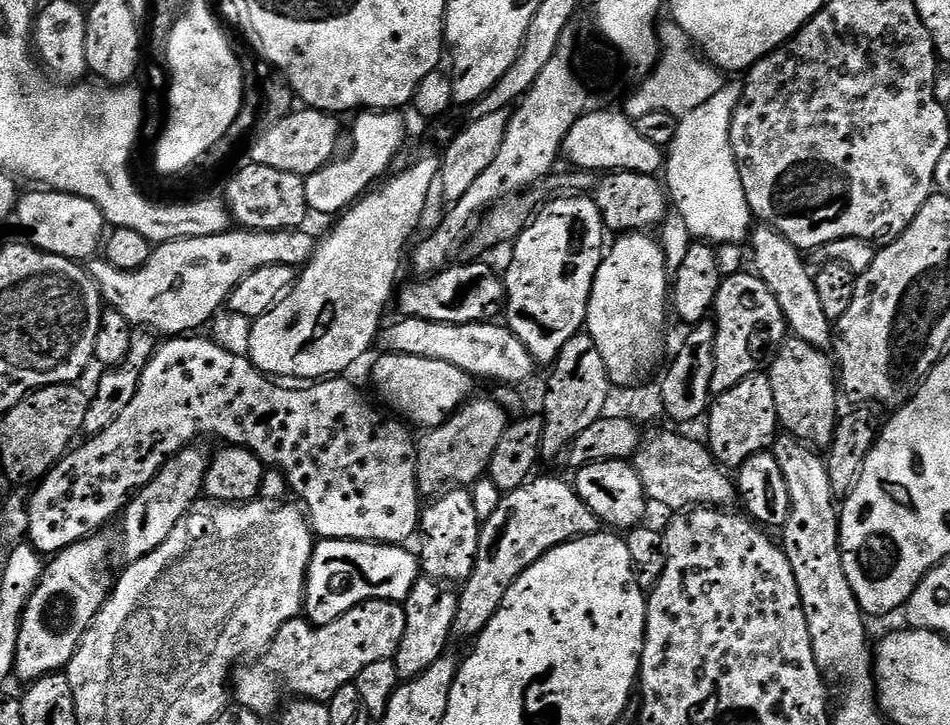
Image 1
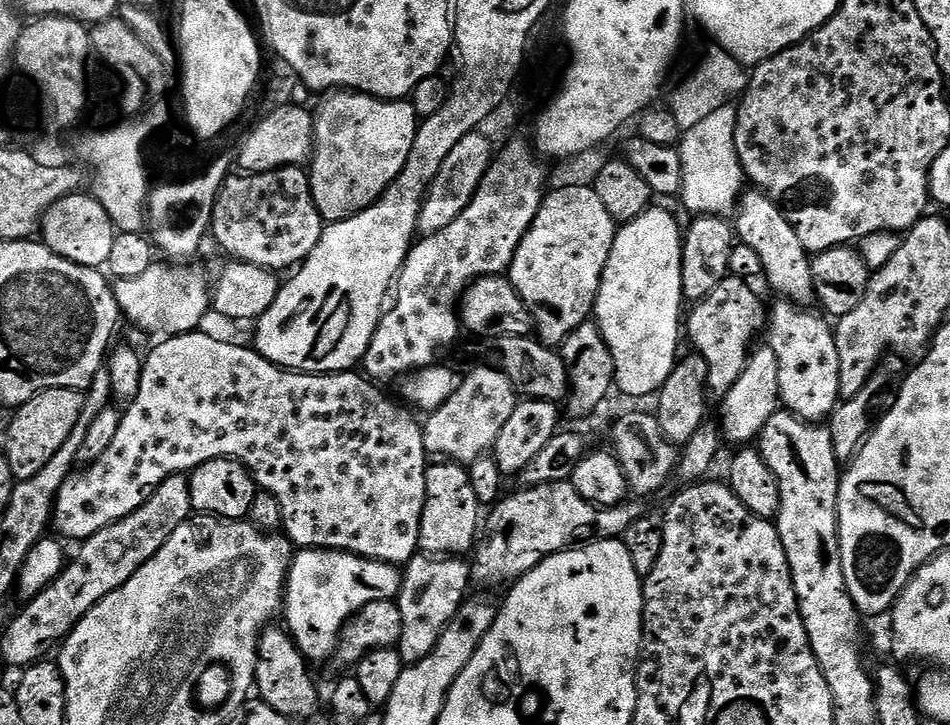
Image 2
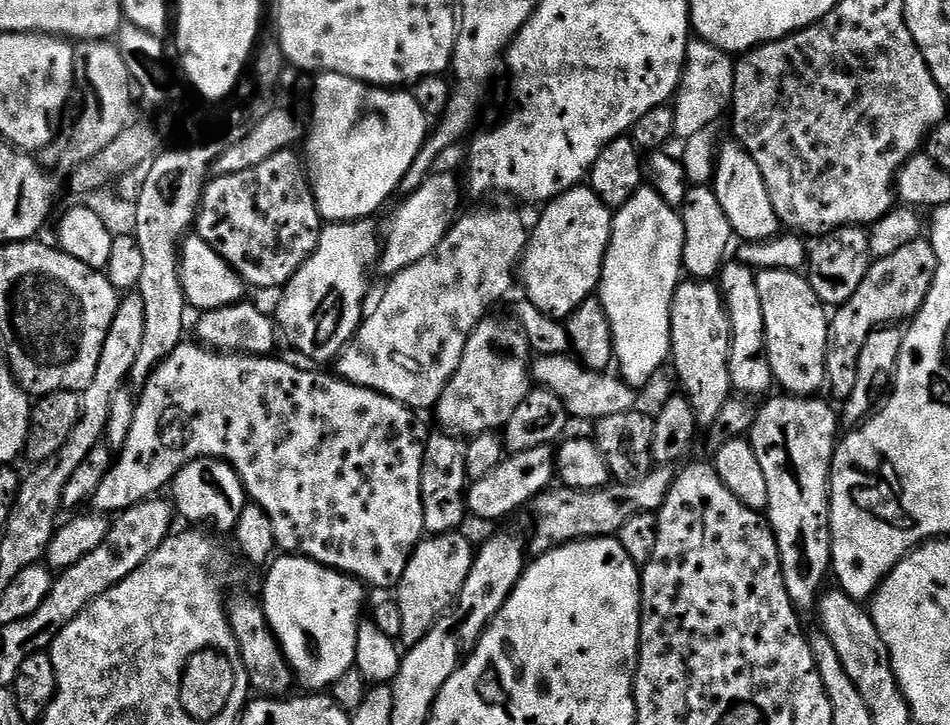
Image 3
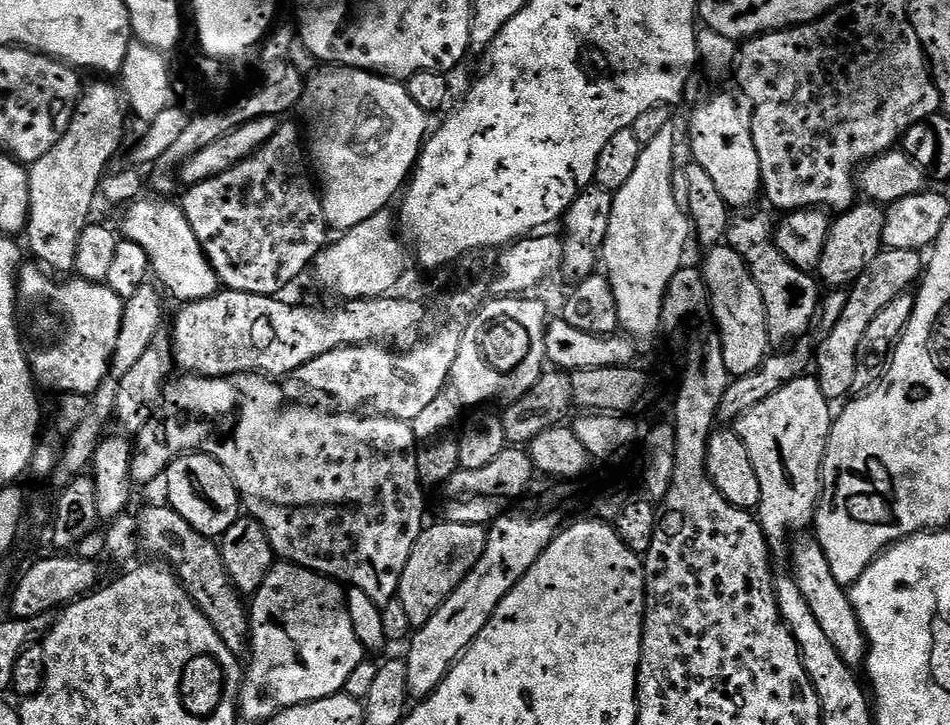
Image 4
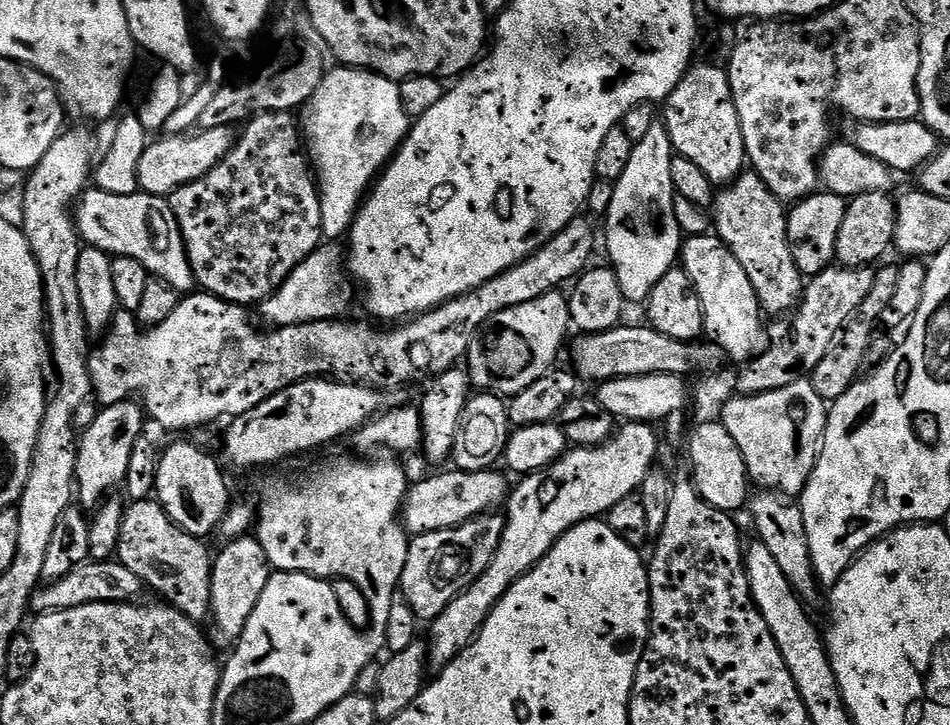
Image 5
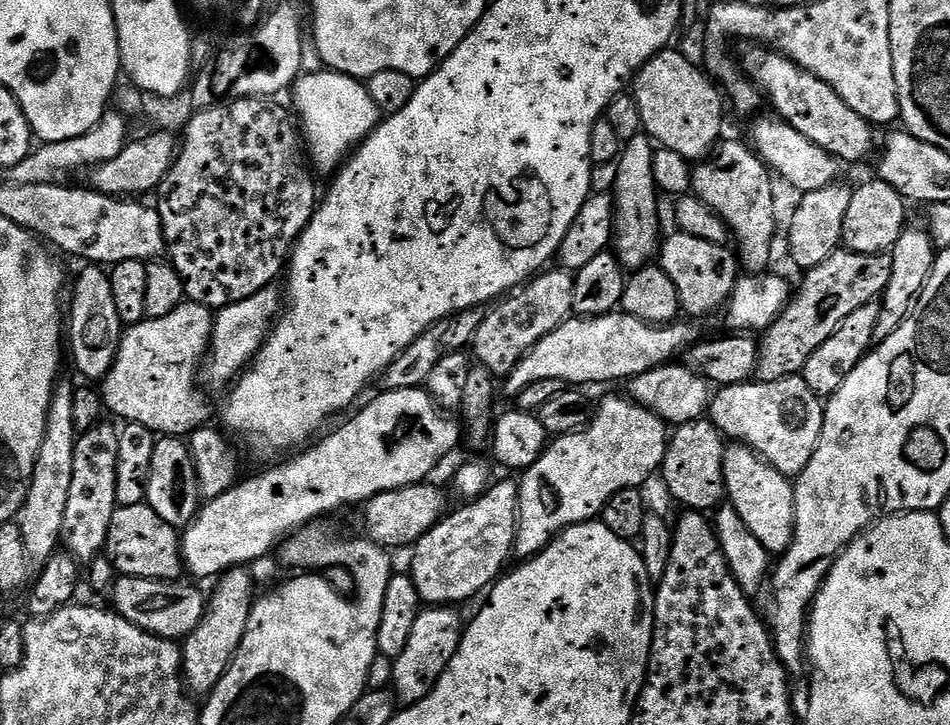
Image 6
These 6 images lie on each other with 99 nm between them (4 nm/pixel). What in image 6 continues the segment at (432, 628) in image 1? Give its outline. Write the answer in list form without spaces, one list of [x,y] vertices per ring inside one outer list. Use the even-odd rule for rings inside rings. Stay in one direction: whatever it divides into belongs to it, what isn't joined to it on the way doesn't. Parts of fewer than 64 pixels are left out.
[[[513,479],[504,480],[501,484],[493,483],[488,491],[463,506],[465,508],[457,512],[449,511],[411,549],[410,575],[425,605],[460,606],[463,600],[478,595],[480,591],[483,593],[495,584],[505,571],[504,563],[513,559],[516,514],[520,510],[517,481]]]

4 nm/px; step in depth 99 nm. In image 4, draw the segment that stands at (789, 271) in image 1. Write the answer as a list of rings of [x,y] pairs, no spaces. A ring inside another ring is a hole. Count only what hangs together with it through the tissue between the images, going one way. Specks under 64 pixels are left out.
[[[720,92],[717,96],[702,101],[693,110],[692,121],[688,124],[688,144],[692,147],[691,159],[702,166],[706,174],[710,174],[714,186],[718,186],[718,194],[722,194],[729,209],[748,210],[753,207],[751,204],[756,199],[761,199],[762,170],[758,162],[758,150],[754,147],[749,117],[743,107],[740,109],[736,105],[737,97],[733,96]]]

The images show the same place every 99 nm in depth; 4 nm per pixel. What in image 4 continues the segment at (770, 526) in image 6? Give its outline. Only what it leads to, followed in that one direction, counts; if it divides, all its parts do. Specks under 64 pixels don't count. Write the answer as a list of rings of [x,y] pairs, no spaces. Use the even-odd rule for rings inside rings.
[[[800,534],[791,541],[790,557],[792,556],[791,575],[796,581],[798,590],[802,590],[806,597],[806,603],[810,606],[814,619],[818,621],[818,626],[826,633],[826,638],[830,638],[834,650],[852,669],[856,670],[865,663],[868,655],[868,640],[864,637],[862,626],[858,622],[858,614],[852,605],[851,595],[846,591],[845,585],[834,578],[830,571],[830,562],[826,562],[826,554],[822,546],[816,541],[815,535]]]

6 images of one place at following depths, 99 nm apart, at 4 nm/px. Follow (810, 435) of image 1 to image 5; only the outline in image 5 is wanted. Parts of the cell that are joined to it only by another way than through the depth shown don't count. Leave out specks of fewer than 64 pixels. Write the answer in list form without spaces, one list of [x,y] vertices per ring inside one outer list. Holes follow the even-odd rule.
[[[754,170],[741,172],[731,184],[721,187],[714,196],[715,235],[732,251],[734,258],[742,262],[742,270],[746,270],[746,278],[750,278],[758,294],[761,309],[772,318],[780,318],[791,313],[800,303],[806,287],[806,277],[800,272],[795,264],[794,254],[791,253],[788,241],[788,215],[782,201],[768,189],[766,182],[762,182],[762,178]]]

